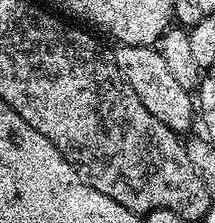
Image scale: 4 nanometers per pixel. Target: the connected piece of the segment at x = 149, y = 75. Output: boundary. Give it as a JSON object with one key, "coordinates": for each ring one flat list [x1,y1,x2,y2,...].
{"coordinates":[[118,45,112,51,113,62,119,68,123,80,131,84,135,91,135,96,139,96,139,101,143,103,143,108,159,120,159,124,167,124,178,134,184,135,184,130,189,130,195,126,195,98,188,90,184,90,175,80,175,75,167,69,167,64,163,61,160,49,153,46,123,46]]}

